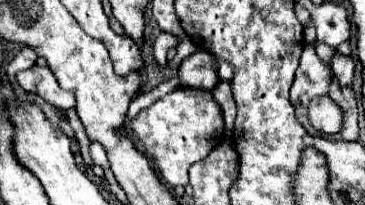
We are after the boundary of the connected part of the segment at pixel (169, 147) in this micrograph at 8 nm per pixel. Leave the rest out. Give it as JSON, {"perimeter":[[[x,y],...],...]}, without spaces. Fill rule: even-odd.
{"perimeter":[[[180,88],[166,94],[162,100],[154,102],[150,108],[142,110],[136,120],[132,120],[132,130],[144,146],[146,154],[154,160],[162,178],[168,186],[186,186],[188,168],[206,158],[206,154],[222,142],[224,120],[220,104],[210,92]]]}

